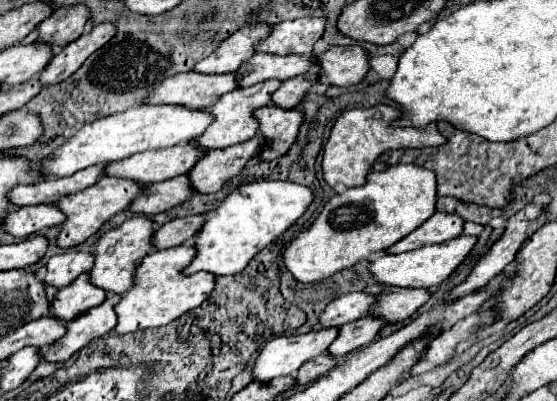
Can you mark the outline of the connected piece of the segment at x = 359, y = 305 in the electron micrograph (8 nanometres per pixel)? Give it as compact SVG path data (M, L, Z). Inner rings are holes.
M362 291L336 297L320 313L318 327L342 327L344 323L366 317L372 303L374 303L374 295L368 295Z

